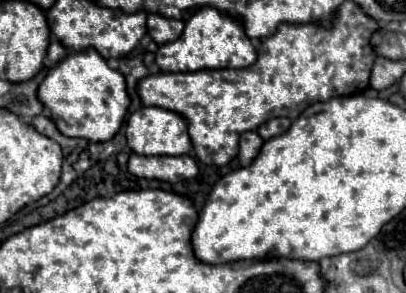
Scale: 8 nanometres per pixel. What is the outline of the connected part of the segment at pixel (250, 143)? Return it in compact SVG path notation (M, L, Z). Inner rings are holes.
M256 132L242 134L242 138L240 138L240 154L238 154L242 166L250 166L250 162L258 156L258 150L262 148L262 142L264 140Z

